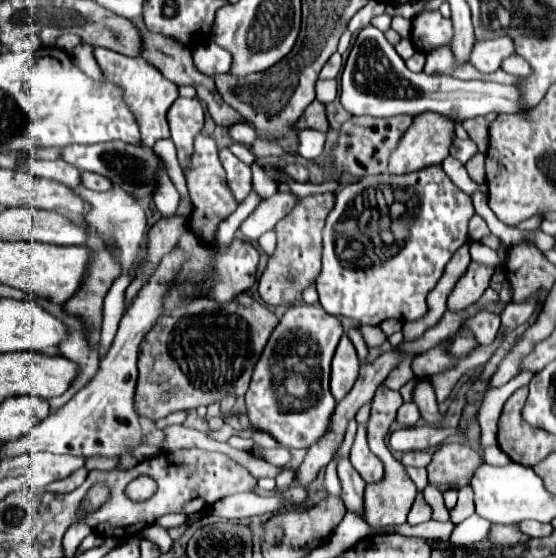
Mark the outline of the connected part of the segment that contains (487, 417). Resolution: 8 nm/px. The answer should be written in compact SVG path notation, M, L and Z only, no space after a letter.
M524 371L520 373L518 377L514 377L512 381L508 381L504 387L500 389L488 389L488 395L484 397L484 405L480 409L480 443L482 447L486 445L494 445L496 443L496 423L498 423L498 417L500 417L500 411L502 411L502 405L506 403L506 399L518 389L518 387L524 387L530 383L530 379L534 376L532 371Z

